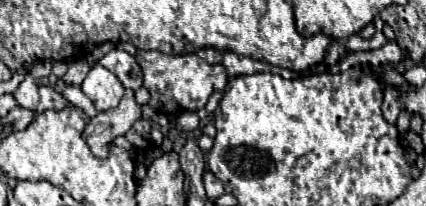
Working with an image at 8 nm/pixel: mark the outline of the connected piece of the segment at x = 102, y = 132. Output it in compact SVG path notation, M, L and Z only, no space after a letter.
M126 90L124 98L114 110L98 112L96 118L88 120L84 138L90 144L92 152L100 158L108 156L108 144L116 136L124 136L130 126L142 118L142 106L134 100L134 92Z

